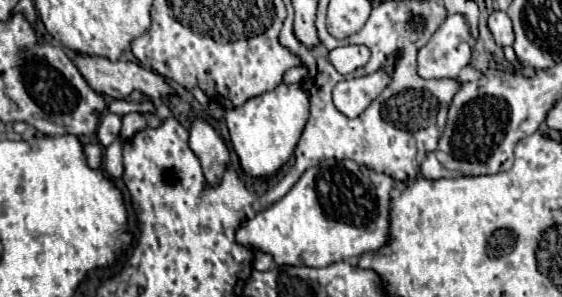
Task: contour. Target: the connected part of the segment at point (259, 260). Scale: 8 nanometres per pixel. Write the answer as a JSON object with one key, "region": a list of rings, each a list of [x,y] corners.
{"region":[[[256,251],[253,260],[253,267],[258,271],[267,271],[274,266],[274,261],[271,255]]]}

